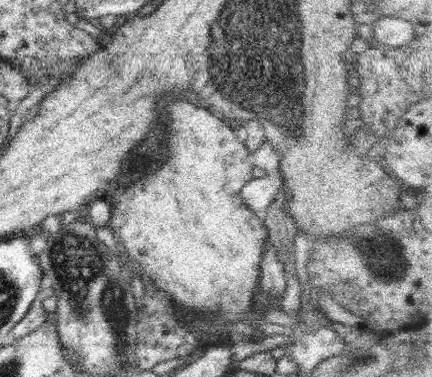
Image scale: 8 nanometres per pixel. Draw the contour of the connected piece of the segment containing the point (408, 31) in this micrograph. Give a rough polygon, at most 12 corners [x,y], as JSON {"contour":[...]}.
{"contour":[[384,16],[373,24],[383,46],[402,47],[414,39],[411,21]]}

